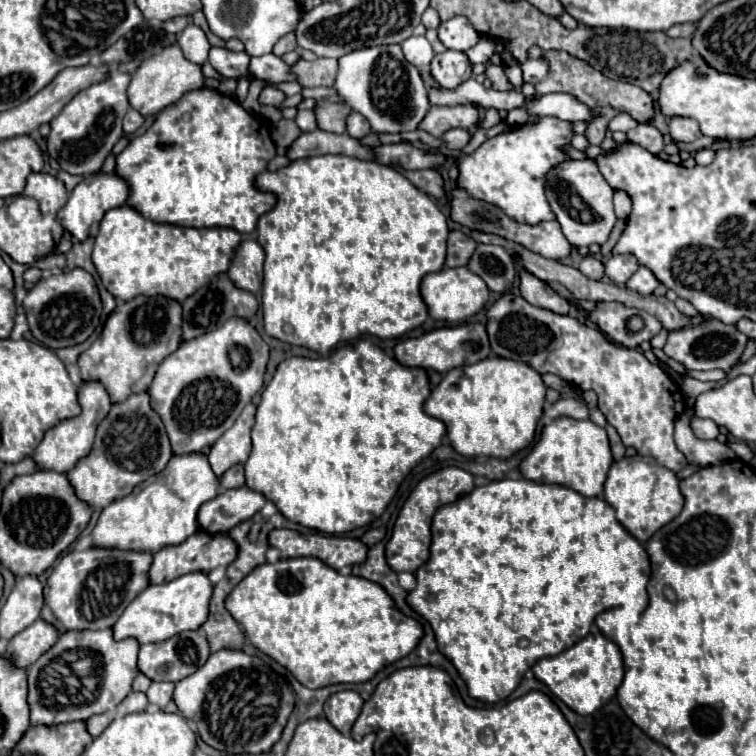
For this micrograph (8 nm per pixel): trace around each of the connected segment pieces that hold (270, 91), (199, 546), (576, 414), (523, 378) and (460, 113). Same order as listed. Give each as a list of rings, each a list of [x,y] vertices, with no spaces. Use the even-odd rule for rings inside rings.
[[[268,86],[260,94],[260,104],[270,104],[270,106],[280,106],[286,100],[286,94],[274,86]]]
[[[198,530],[196,534],[192,534],[190,538],[186,538],[182,544],[178,546],[168,546],[162,548],[160,552],[154,554],[154,562],[150,568],[150,582],[152,584],[162,584],[162,582],[170,582],[178,576],[184,576],[188,572],[210,572],[218,566],[228,566],[238,554],[238,546],[234,546],[234,540],[222,532],[222,534],[208,534],[204,530]]]
[[[560,398],[558,402],[554,402],[552,406],[548,406],[544,410],[544,416],[554,420],[560,416],[570,416],[576,420],[586,420],[588,418],[588,406],[576,398]]]
[[[488,356],[472,366],[450,370],[432,390],[424,410],[446,424],[450,444],[458,454],[508,460],[534,440],[544,400],[546,386],[534,368],[524,362]]]
[[[432,106],[420,128],[440,138],[450,128],[476,128],[480,120],[480,112],[476,106]]]

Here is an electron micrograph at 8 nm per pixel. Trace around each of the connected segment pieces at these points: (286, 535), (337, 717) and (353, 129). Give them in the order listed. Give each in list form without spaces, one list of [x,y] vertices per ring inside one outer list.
[[[272,530],[270,546],[276,546],[282,552],[282,558],[310,556],[310,558],[322,560],[334,570],[362,564],[368,554],[368,546],[356,538],[300,534],[296,530]]]
[[[342,690],[332,694],[324,704],[324,714],[330,720],[330,724],[340,730],[342,734],[350,736],[352,724],[356,722],[364,700],[354,690]]]
[[[350,112],[348,118],[346,118],[346,132],[352,136],[352,138],[362,138],[366,134],[370,134],[370,124],[366,122],[366,118],[362,118],[362,114],[358,112]]]

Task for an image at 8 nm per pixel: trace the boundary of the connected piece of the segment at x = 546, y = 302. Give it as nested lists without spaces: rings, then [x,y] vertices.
[[[520,268],[520,292],[522,292],[522,298],[526,302],[530,302],[532,306],[552,310],[556,314],[568,314],[568,310],[570,310],[568,300],[564,300],[548,284],[538,280],[530,272],[526,272],[524,268]]]

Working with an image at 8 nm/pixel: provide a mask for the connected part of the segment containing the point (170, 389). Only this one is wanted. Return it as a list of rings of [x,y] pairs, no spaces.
[[[228,318],[224,326],[220,326],[218,330],[192,338],[190,342],[182,342],[180,348],[160,364],[154,382],[148,390],[152,396],[152,408],[162,416],[174,454],[200,452],[212,446],[236,422],[242,408],[262,388],[266,364],[268,344],[262,340],[256,328],[244,318]]]

